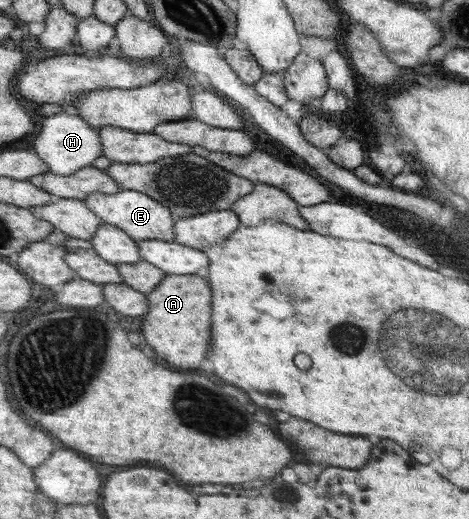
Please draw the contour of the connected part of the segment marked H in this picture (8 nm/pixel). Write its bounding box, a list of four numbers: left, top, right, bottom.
[33,112,104,176]

